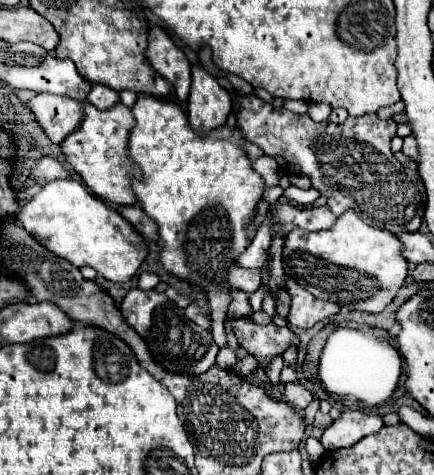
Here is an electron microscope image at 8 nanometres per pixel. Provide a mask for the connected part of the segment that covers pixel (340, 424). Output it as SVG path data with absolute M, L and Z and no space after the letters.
M343 411L339 419L335 419L323 433L321 445L327 451L345 449L361 441L363 437L377 433L383 427L383 419L379 415L369 415L363 411Z

